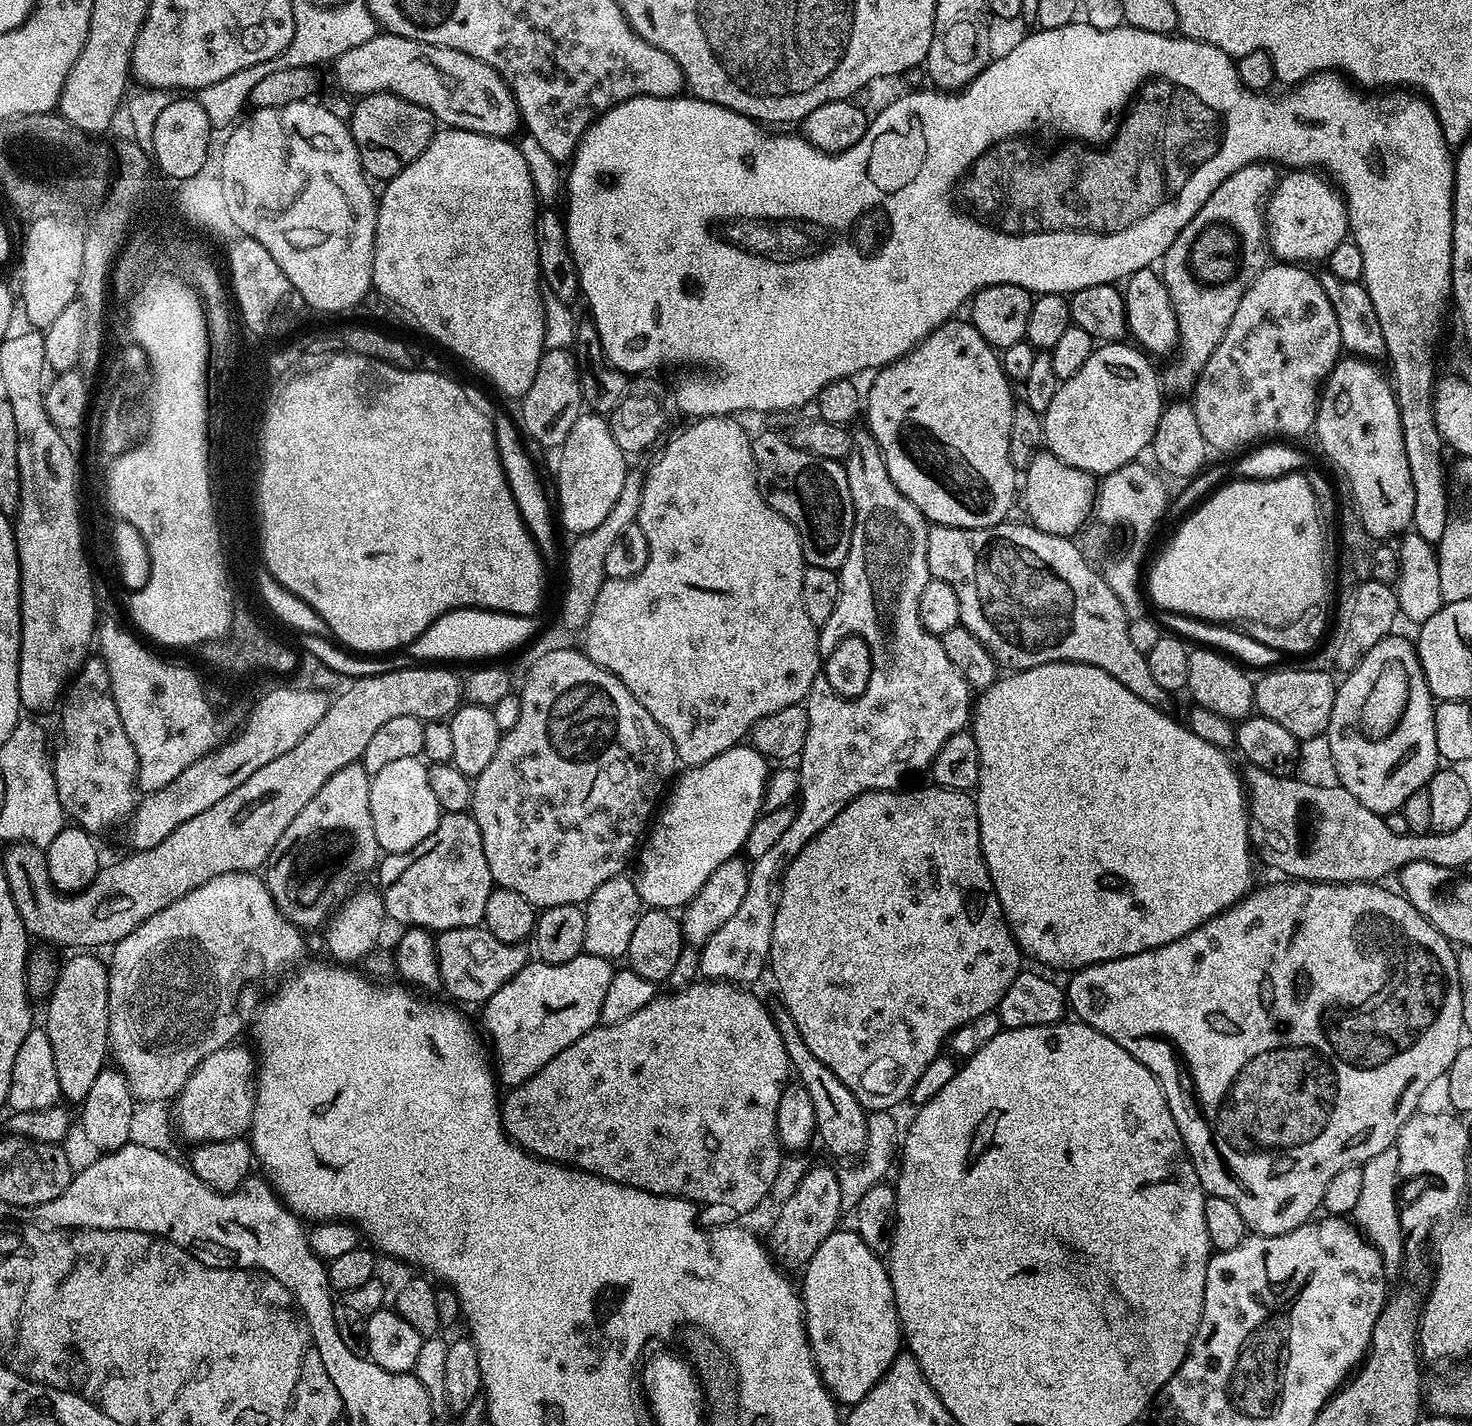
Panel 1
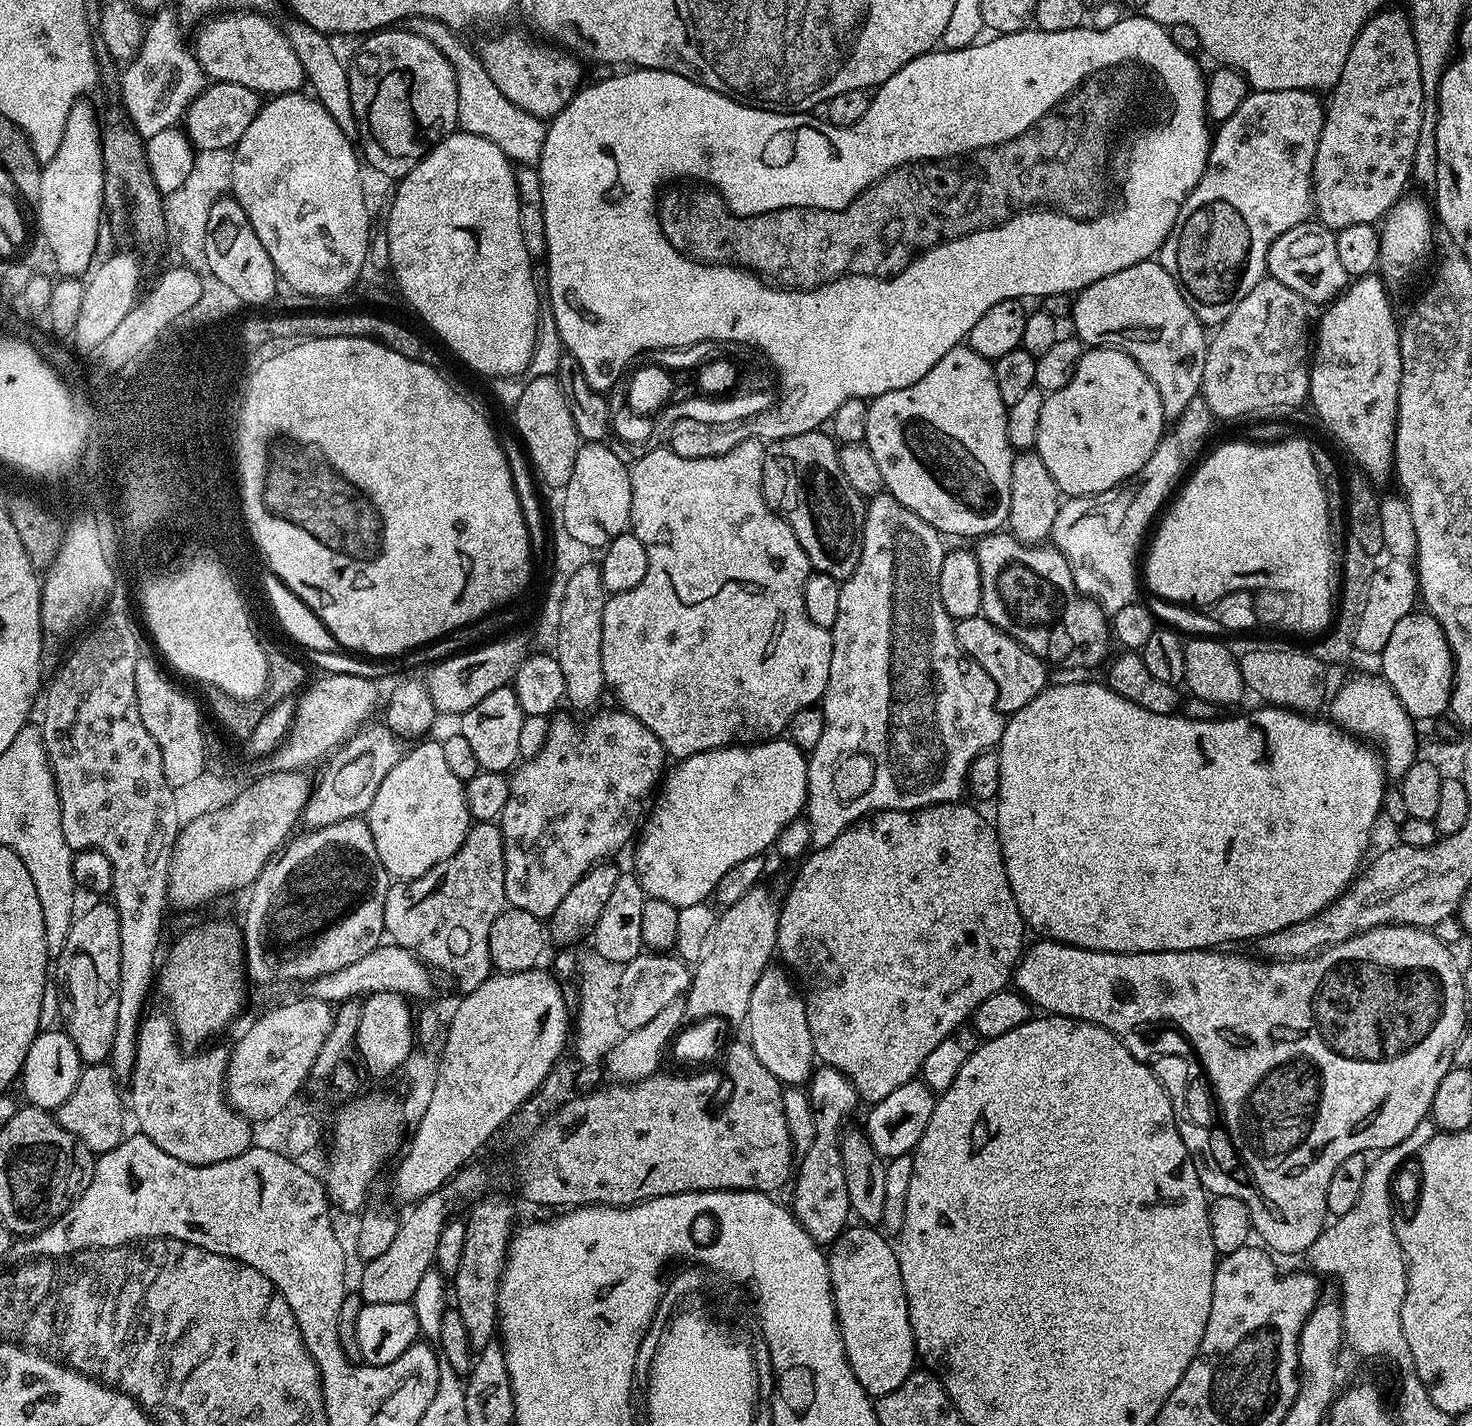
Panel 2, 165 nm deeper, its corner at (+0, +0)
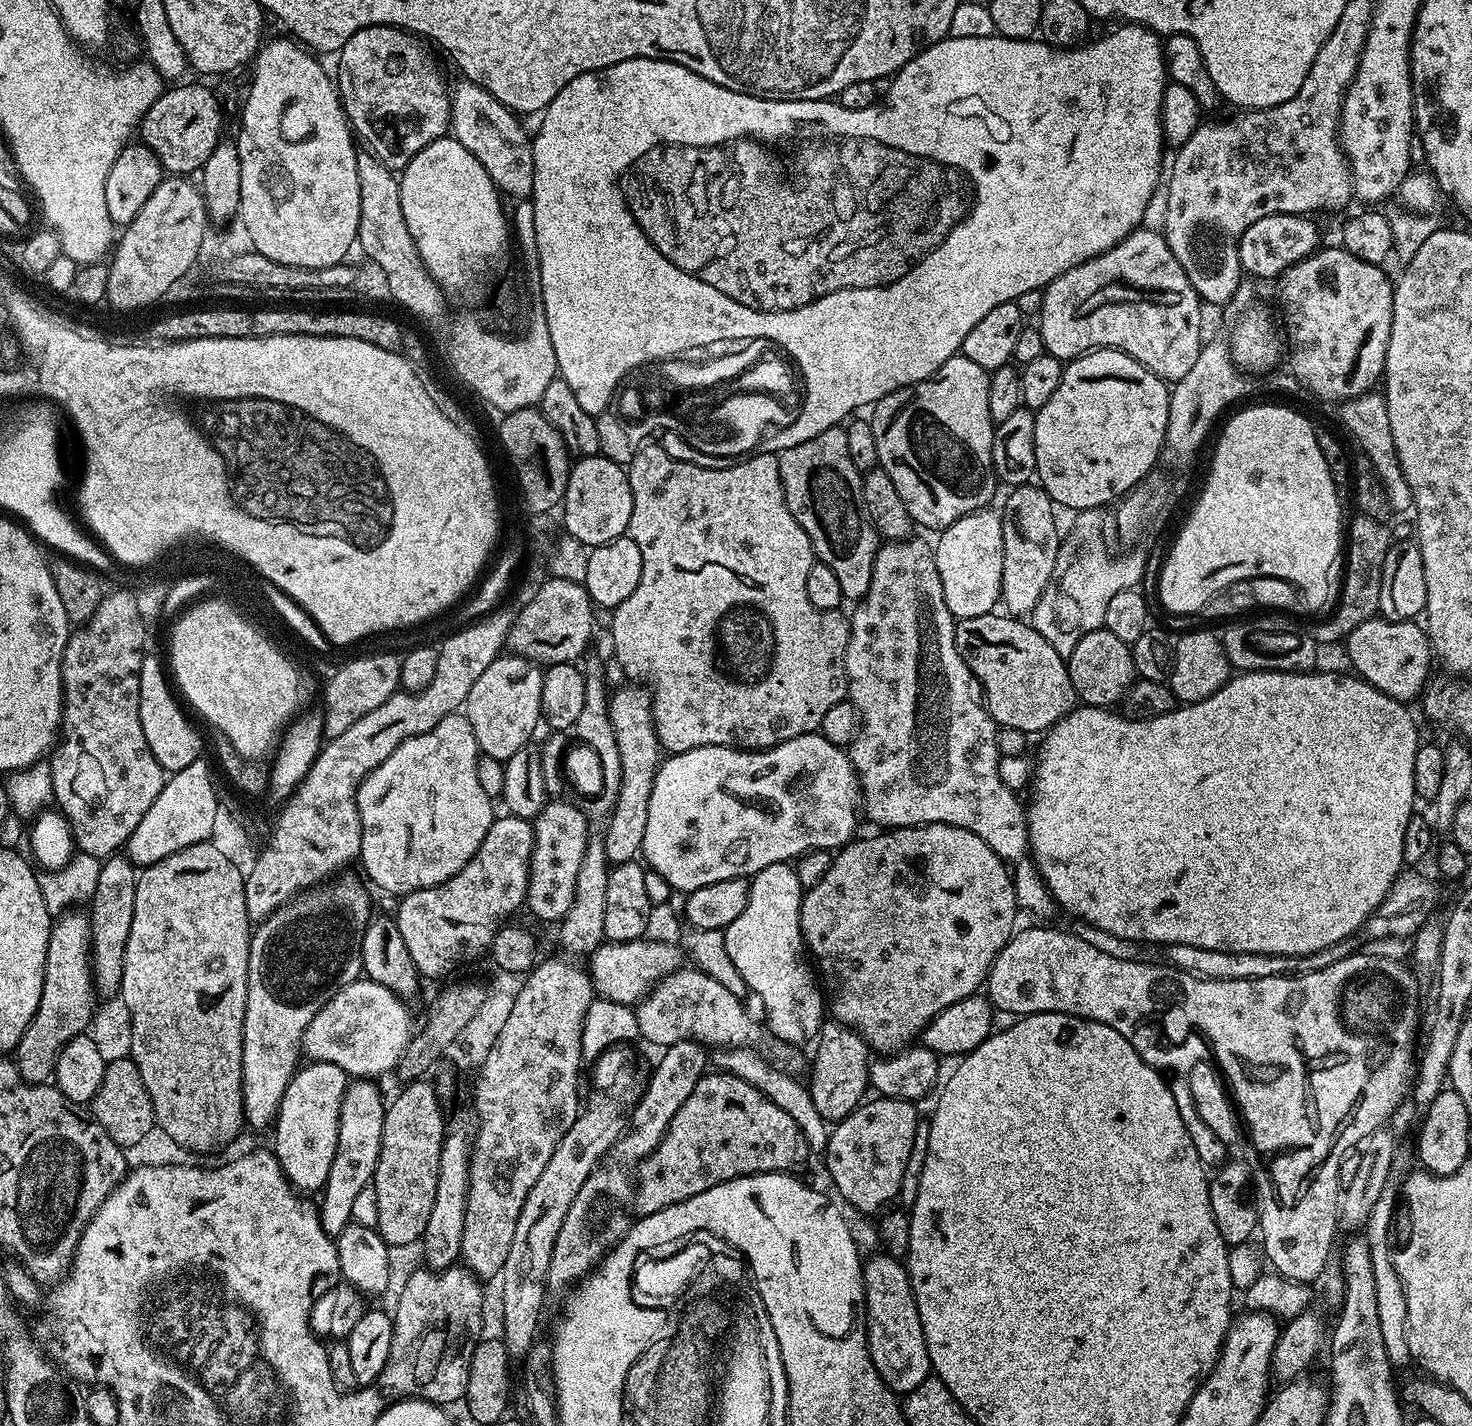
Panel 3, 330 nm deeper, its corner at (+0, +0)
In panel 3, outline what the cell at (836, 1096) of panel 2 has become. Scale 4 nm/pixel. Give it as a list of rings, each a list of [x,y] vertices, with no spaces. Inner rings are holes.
[[[835,1018],[824,1020],[814,1046],[812,1081],[806,1084],[808,1093],[814,1098],[814,1110],[818,1110],[826,1122],[845,1120],[855,1108],[860,1107],[865,1099],[864,1091],[869,1091],[870,1049],[854,1028],[841,1024]]]

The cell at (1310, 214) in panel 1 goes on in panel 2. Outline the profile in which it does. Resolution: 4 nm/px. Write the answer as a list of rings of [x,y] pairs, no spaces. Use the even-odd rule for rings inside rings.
[[[1385,7],[1362,26],[1338,82],[1330,89],[1320,144],[1312,163],[1312,202],[1314,216],[1321,224],[1339,230],[1355,224],[1383,221],[1397,200],[1405,195],[1404,187],[1412,176],[1418,134],[1424,121],[1426,97],[1422,86],[1422,70],[1418,66],[1418,50],[1412,33],[1412,22],[1405,9]]]

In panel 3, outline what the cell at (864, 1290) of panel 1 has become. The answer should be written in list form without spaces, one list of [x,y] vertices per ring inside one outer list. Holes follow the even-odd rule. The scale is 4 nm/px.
[[[887,1254],[872,1256],[864,1265],[864,1314],[868,1321],[868,1349],[874,1362],[874,1370],[897,1394],[914,1390],[923,1380],[929,1379],[932,1363],[926,1350],[926,1338],[922,1334],[922,1322],[918,1318],[918,1306],[914,1302],[912,1283],[907,1267],[899,1259]]]

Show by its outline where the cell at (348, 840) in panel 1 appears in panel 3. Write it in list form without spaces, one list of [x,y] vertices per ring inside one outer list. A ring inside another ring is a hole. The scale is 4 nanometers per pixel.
[[[337,875],[331,882],[317,887],[315,890],[300,893],[296,899],[289,900],[283,908],[277,908],[267,920],[263,921],[253,931],[252,941],[250,942],[250,962],[248,963],[248,1005],[244,1011],[244,1037],[242,1038],[242,1046],[244,1047],[242,1050],[242,1098],[244,1099],[244,1119],[247,1127],[249,1129],[253,1128],[256,1132],[264,1132],[267,1128],[269,1131],[276,1123],[276,1115],[280,1109],[282,1096],[286,1094],[286,1088],[292,1077],[297,1075],[298,1068],[296,1068],[296,1063],[302,1060],[304,1032],[310,1026],[314,1014],[318,1014],[318,1010],[322,1006],[326,1006],[328,999],[338,990],[342,990],[347,984],[352,984],[361,979],[364,970],[362,938],[369,920],[374,915],[374,900],[370,894],[368,897],[368,892],[364,889],[365,881],[359,875],[357,875],[358,877],[348,875]]]

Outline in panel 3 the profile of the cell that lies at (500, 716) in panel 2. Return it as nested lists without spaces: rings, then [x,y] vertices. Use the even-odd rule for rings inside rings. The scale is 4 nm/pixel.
[[[501,654],[486,670],[482,670],[478,682],[466,698],[462,709],[474,730],[476,744],[481,753],[490,758],[507,762],[518,750],[529,747],[532,735],[536,732],[536,723],[541,723],[542,682],[544,672],[531,660]]]

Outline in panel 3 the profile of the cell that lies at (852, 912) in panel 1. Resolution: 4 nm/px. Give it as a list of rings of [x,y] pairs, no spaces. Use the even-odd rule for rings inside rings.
[[[916,824],[913,828],[894,828],[877,833],[877,836],[868,836],[865,840],[853,839],[832,856],[832,864],[825,876],[803,893],[800,926],[807,951],[818,969],[831,1015],[841,1024],[854,1028],[873,1053],[895,1054],[907,1049],[915,1041],[912,1039],[915,1036],[917,1039],[922,1029],[946,1006],[962,1002],[962,998],[967,996],[975,996],[985,987],[988,969],[992,967],[1002,946],[1008,944],[1008,939],[1017,927],[1018,909],[1016,886],[1012,883],[1009,865],[1005,864],[1001,856],[994,854],[994,850],[990,850],[990,846],[986,846],[986,842],[978,838],[978,834],[970,834],[970,830],[953,824]]]

